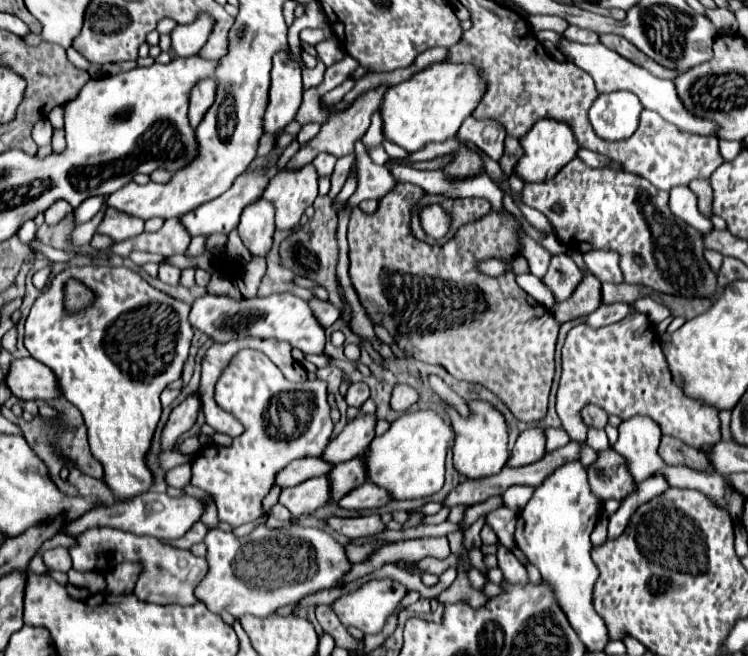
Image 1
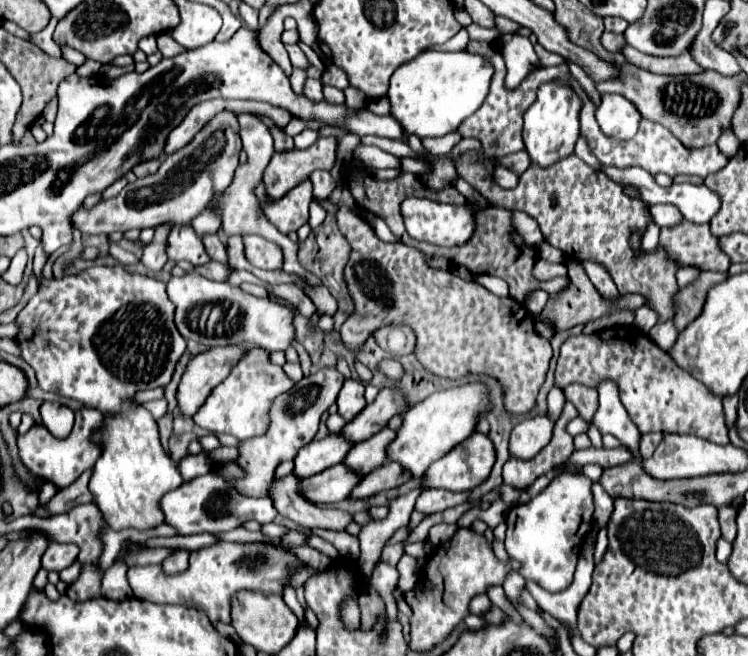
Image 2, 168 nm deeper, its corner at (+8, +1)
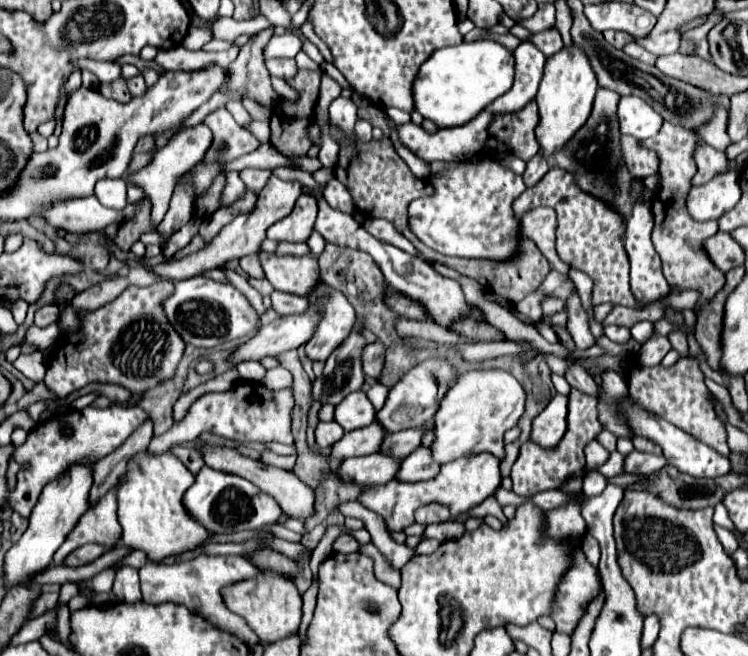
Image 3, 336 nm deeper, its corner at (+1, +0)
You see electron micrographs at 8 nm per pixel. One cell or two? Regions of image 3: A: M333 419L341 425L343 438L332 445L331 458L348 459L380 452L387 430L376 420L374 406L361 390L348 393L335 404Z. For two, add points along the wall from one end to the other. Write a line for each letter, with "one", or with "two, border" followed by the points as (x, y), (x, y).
A: two, border (375, 420), (366, 426), (344, 432)

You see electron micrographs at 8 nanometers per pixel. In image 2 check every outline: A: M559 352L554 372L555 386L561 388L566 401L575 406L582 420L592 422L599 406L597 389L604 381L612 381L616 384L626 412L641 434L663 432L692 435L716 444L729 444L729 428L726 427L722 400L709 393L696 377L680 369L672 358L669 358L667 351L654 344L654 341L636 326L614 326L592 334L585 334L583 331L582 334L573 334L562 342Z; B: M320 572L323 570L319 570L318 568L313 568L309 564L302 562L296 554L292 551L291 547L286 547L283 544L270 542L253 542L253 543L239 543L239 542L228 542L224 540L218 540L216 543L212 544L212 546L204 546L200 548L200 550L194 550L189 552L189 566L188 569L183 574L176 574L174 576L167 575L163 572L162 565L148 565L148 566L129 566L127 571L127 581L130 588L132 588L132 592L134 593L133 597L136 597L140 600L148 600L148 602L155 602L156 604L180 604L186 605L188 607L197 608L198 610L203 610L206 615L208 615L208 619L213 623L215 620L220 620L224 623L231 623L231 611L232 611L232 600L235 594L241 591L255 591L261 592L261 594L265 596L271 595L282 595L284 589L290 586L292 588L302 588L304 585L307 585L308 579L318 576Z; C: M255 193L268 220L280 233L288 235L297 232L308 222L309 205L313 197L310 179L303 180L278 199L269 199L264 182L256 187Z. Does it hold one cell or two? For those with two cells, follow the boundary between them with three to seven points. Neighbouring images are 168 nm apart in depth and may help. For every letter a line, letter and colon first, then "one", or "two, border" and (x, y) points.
A: two, border (596, 389), (587, 385), (572, 383), (562, 390)
B: one
C: one

